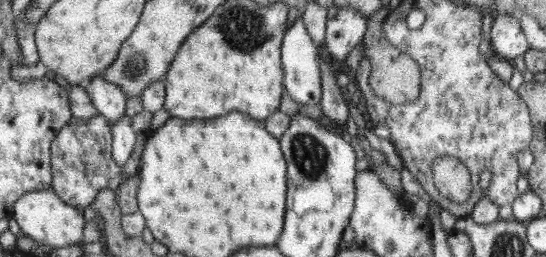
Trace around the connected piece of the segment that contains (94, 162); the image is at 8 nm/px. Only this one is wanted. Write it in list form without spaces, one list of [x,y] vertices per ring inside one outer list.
[[[103,115],[91,119],[75,116],[61,129],[52,146],[52,188],[65,203],[73,207],[87,207],[95,203],[99,192],[121,186],[121,167],[113,156],[112,123]]]

